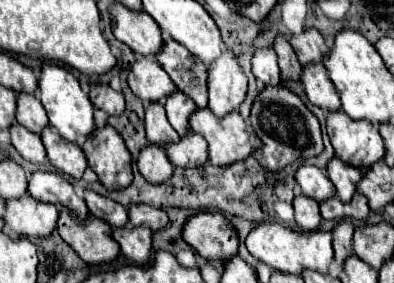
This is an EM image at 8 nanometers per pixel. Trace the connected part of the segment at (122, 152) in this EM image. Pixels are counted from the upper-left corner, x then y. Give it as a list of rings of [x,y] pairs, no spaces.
[[[109,124],[105,128],[97,128],[93,138],[85,140],[83,152],[87,156],[89,168],[95,170],[105,188],[127,188],[131,184],[131,154],[115,128]]]

